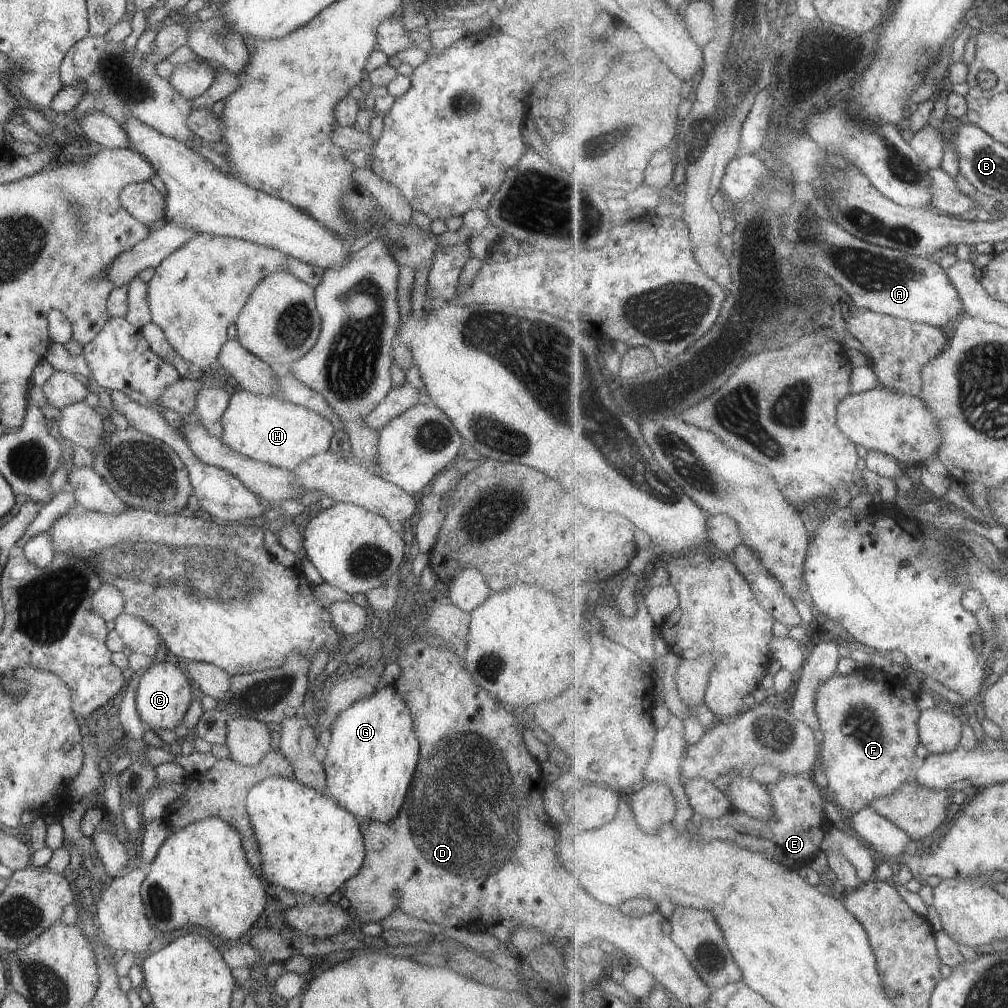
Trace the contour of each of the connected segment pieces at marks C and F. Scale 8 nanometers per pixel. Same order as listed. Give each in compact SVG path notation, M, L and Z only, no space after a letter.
M155 663L139 676L137 690L135 690L135 710L145 727L148 724L151 729L174 731L177 726L181 725L180 723L194 697L194 691L195 687L180 663Z
M880 668L877 672L855 670L848 676L833 676L817 690L815 710L824 735L820 762L828 779L826 790L833 803L848 815L870 807L873 800L897 792L897 788L913 778L913 760L917 760L918 721L924 712L917 700L919 691L913 692L913 688L905 684L904 678L893 678Z

